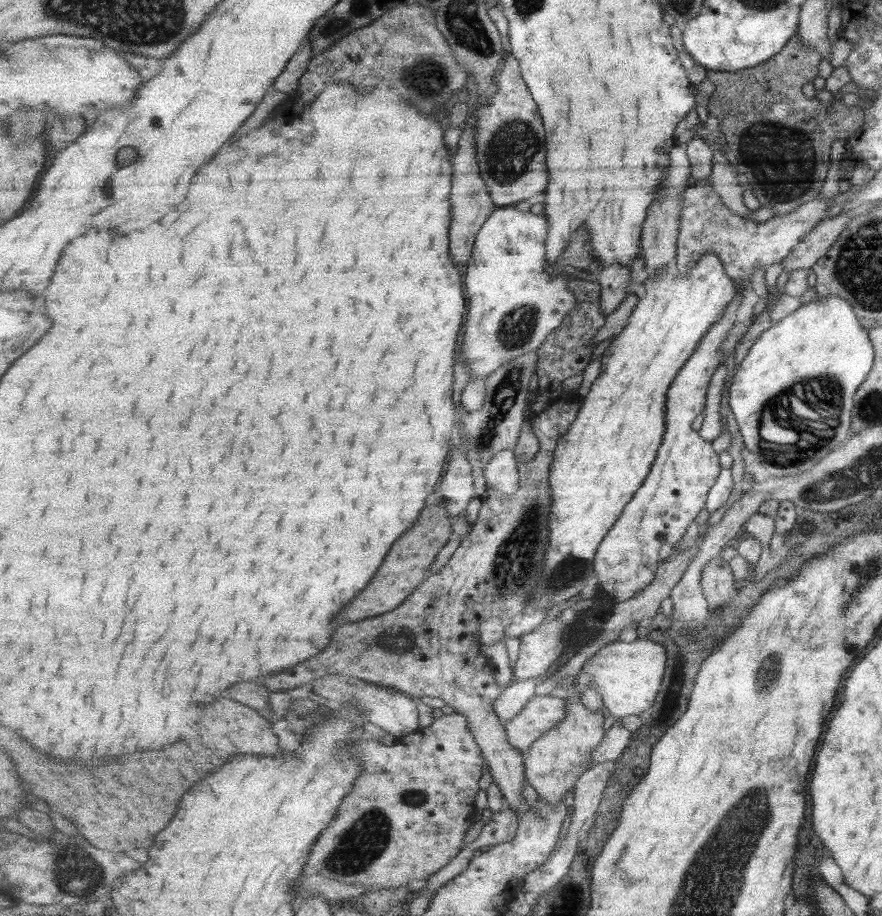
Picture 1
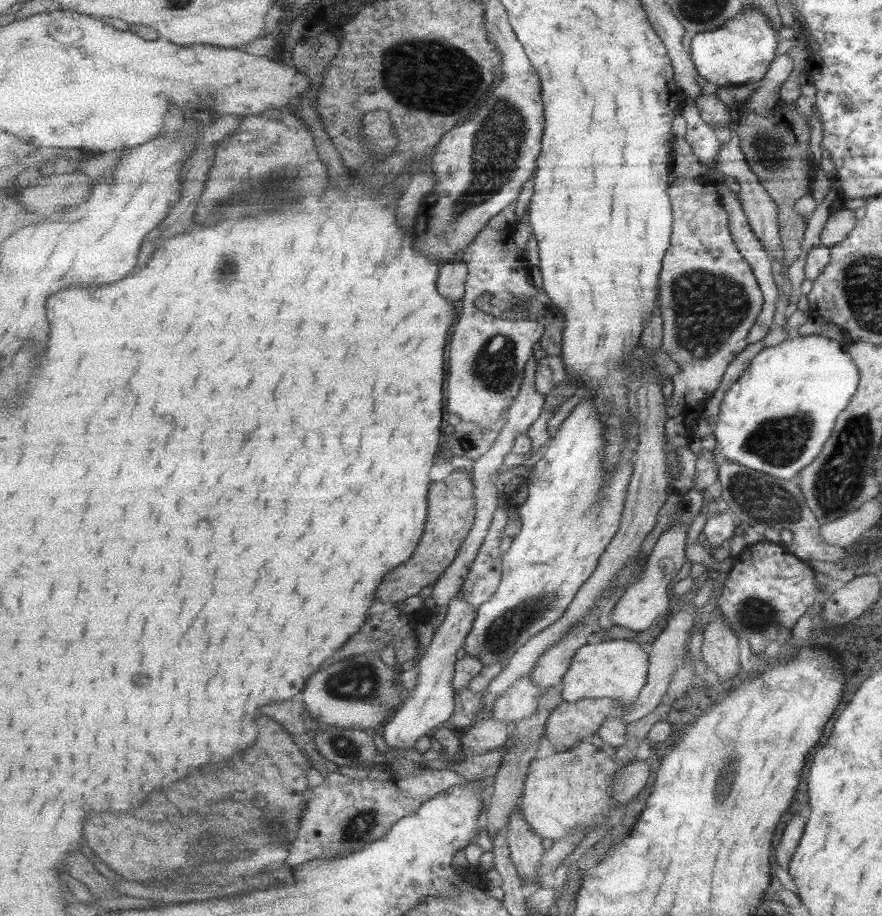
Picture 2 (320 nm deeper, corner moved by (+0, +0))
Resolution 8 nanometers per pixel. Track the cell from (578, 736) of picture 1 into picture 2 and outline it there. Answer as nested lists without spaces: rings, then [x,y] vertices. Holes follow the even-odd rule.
[[[585,740],[567,751],[535,759],[520,800],[526,821],[539,837],[554,843],[578,826],[605,824],[607,812],[612,810],[614,782],[620,768],[617,760],[610,758],[601,747]]]

